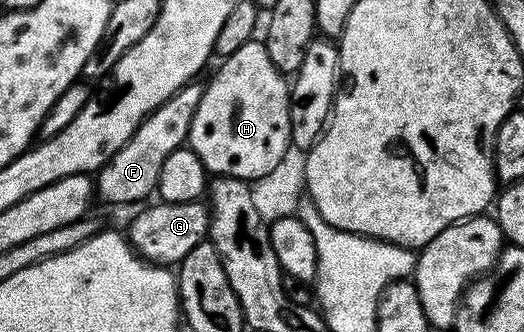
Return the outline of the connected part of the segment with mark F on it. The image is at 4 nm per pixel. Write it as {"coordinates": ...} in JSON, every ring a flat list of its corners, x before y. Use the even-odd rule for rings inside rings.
{"coordinates":[[176,91,169,100,149,113,134,130,130,140,95,173,94,192,99,199,101,196,108,204,139,205,149,199,148,195,156,192,162,165,166,163,166,158,170,158,170,154,174,154,174,150,185,147,194,110,198,110,200,92,188,91]]}

